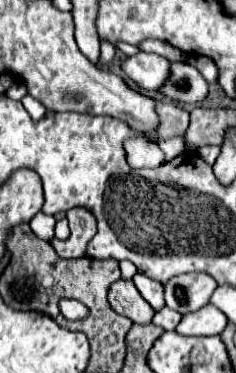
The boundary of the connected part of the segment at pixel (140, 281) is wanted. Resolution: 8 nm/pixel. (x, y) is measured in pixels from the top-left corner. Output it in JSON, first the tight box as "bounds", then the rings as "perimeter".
{"bounds":[132,273,166,311],"perimeter":[[[136,273],[136,277],[132,279],[134,285],[138,287],[138,291],[142,293],[142,297],[158,311],[162,307],[166,307],[166,301],[164,301],[164,285],[142,275],[142,273]]]}

